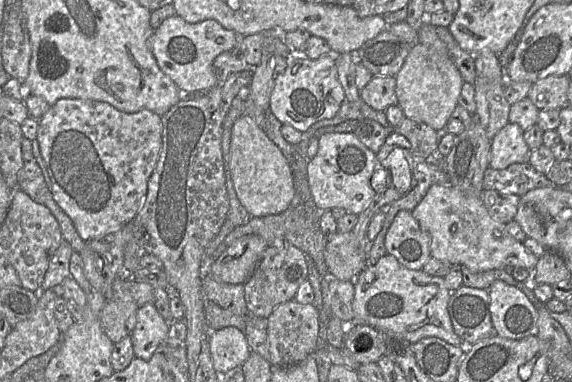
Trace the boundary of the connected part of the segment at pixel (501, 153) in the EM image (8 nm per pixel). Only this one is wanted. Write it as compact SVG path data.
M509 122L491 140L489 167L500 170L515 163L528 162L530 152L524 131Z

